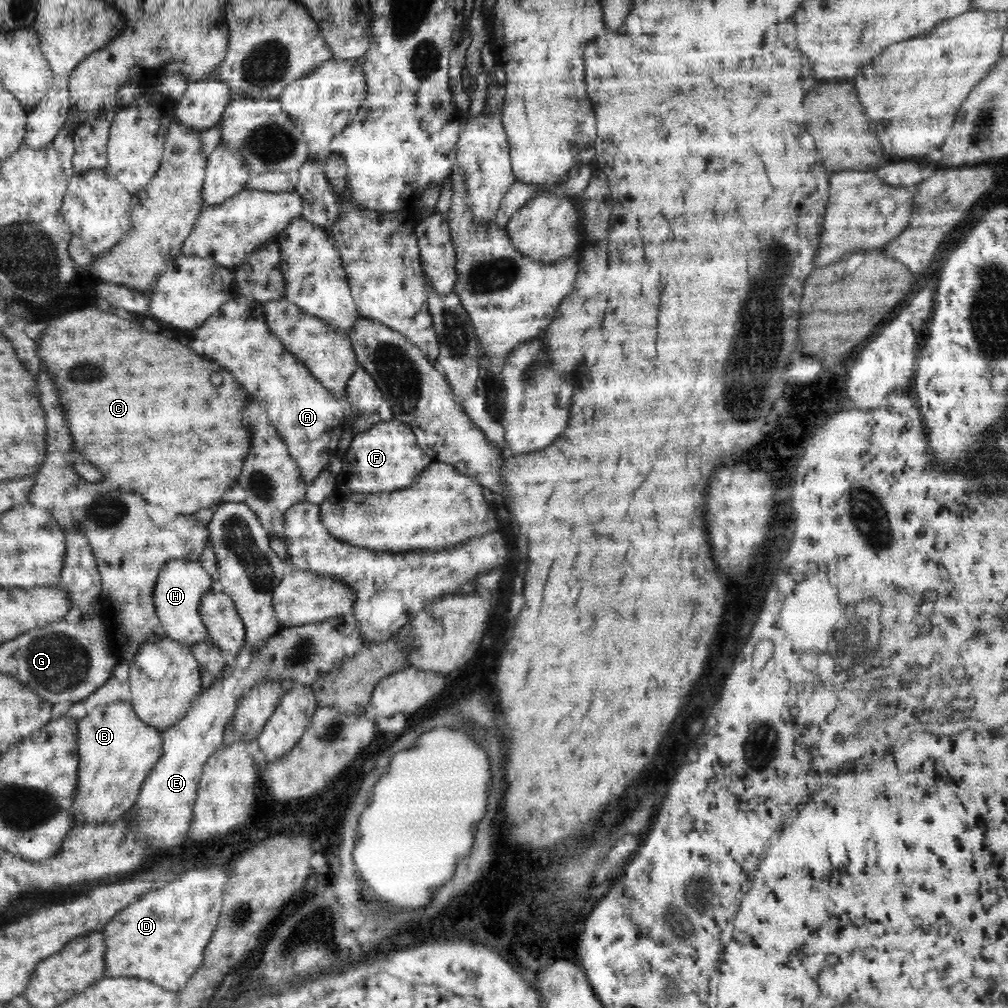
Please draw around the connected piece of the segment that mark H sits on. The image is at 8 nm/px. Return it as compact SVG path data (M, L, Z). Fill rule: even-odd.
M176 558L168 560L162 566L153 599L156 614L168 638L189 646L208 640L208 631L199 610L202 598L212 591L212 580L204 565L200 565L195 559Z

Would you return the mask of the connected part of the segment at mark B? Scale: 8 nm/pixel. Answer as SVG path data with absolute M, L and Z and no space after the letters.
M124 701L95 706L86 717L77 722L77 726L79 762L74 794L74 824L109 823L118 820L134 807L142 785L160 760L163 752L162 734L140 720L133 705Z

